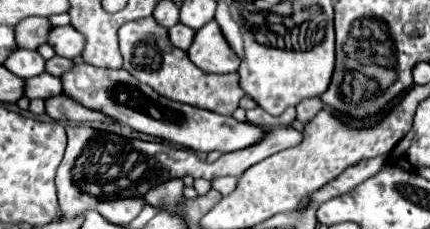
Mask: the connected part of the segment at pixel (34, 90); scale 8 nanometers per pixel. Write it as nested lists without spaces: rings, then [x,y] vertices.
[[[43,72],[41,76],[29,78],[25,94],[27,94],[27,98],[43,98],[43,100],[47,100],[51,96],[59,96],[59,94],[63,94],[61,78],[51,76],[47,72]]]

